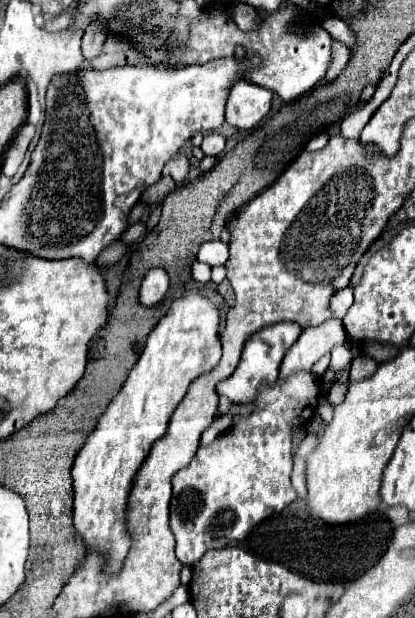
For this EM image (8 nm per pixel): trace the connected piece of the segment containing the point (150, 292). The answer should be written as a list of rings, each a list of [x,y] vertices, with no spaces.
[[[150,269],[142,279],[140,287],[140,303],[142,305],[156,305],[168,289],[168,275],[162,269]]]

